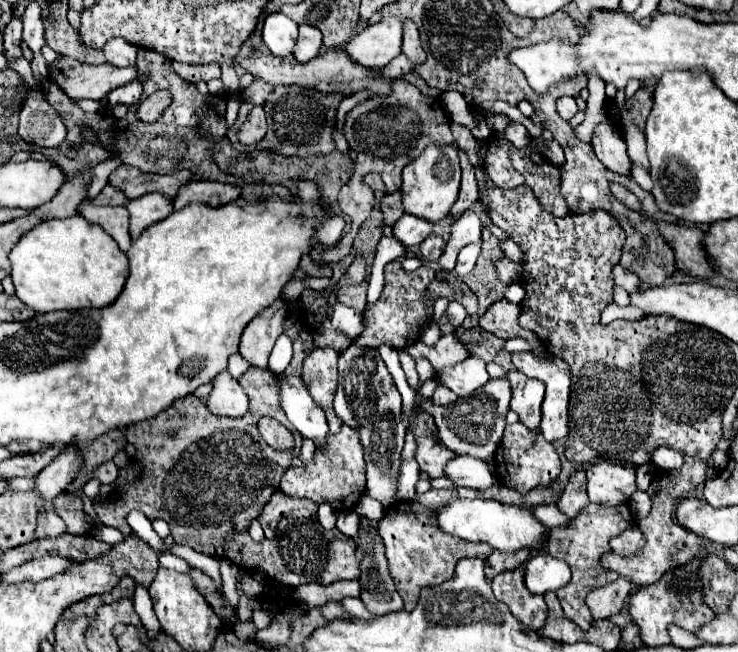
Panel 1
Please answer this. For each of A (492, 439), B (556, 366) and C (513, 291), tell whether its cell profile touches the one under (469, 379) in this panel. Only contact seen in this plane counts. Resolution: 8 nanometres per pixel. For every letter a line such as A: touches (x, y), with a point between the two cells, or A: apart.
A: touches (476, 389)
B: apart
C: apart

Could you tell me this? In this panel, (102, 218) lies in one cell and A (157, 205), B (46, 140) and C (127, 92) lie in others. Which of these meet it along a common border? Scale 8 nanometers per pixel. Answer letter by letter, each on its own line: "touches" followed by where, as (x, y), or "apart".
A: touches (128, 223)
B: apart
C: apart

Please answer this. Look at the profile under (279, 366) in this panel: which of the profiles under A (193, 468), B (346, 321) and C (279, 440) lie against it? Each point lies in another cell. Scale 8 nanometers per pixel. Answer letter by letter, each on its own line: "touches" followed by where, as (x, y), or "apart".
A: touches (271, 371)
B: apart
C: apart

